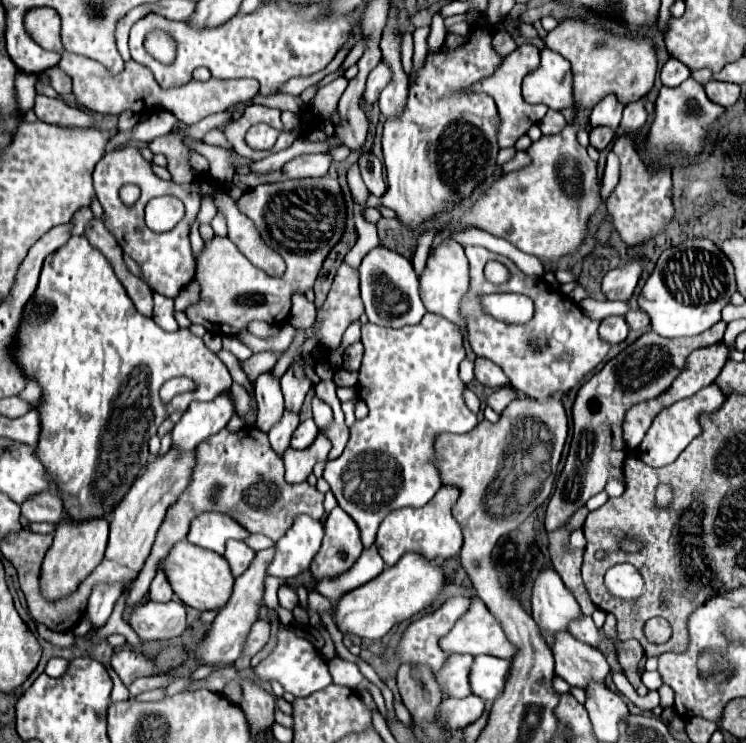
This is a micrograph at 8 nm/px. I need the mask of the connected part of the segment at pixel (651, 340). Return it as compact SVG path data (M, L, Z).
M717 322L705 334L693 338L661 338L655 332L647 332L631 346L627 346L617 358L609 360L597 374L593 374L591 380L587 380L579 388L579 394L573 404L575 432L573 432L567 464L557 480L555 494L551 496L549 508L545 512L545 528L549 532L561 528L575 510L585 506L585 502L591 496L595 496L605 488L609 478L618 479L625 485L623 462L627 455L627 446L623 442L621 422L627 408L641 400L663 394L677 378L687 356L693 350L723 340L725 326L727 326L725 322Z

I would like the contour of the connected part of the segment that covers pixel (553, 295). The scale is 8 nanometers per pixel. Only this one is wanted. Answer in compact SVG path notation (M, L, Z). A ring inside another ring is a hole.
M465 246L469 260L469 294L461 302L461 314L465 314L465 338L477 356L493 360L503 368L511 386L525 396L545 400L557 392L569 392L579 380L583 380L609 352L609 344L599 338L599 322L583 316L581 308L565 294L555 292L541 278L525 276L509 258L493 254L481 246ZM489 260L497 260L507 266L511 278L505 284L491 284L485 280L483 268ZM493 292L519 292L535 302L535 316L527 324L507 324L493 320L481 312L481 294Z

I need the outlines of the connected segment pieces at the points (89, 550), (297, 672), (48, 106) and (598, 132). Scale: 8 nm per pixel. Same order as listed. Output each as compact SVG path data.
M105 518L99 520L87 520L87 522L59 522L55 530L55 538L51 548L45 554L43 566L41 566L41 576L39 576L39 586L43 598L49 600L59 600L61 596L69 596L77 590L77 586L97 568L105 554L107 546L107 534L109 534L109 524Z
M283 626L279 630L279 642L277 642L275 650L265 660L261 660L259 666L255 666L255 674L267 682L271 682L271 680L281 682L285 692L291 692L293 696L309 696L317 690L327 688L333 682L331 674L327 670L327 662L323 658L319 658L315 646L305 638L297 638L293 632L289 632Z
M35 96L35 114L41 122L47 124L59 124L59 126L79 126L83 114L79 108L69 106L63 98L47 98L47 96Z
M593 128L591 130L591 146L599 152L609 146L609 142L615 138L615 132L611 128Z

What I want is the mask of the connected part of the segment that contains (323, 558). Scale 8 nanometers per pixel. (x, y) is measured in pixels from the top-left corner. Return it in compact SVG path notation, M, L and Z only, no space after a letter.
M339 506L325 520L325 538L317 558L313 558L313 566L309 566L313 580L329 580L345 574L353 562L361 556L363 544L357 530L357 524L349 514L345 514Z

